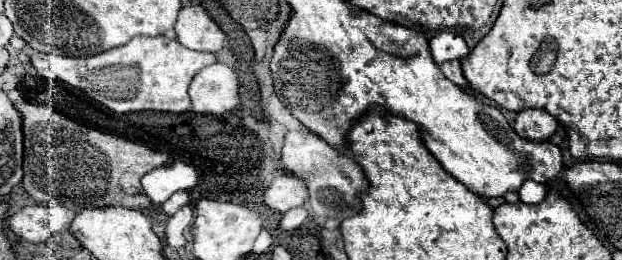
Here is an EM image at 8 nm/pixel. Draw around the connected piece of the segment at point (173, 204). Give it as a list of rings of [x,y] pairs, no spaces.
[[[181,190],[181,192],[175,192],[161,208],[163,208],[165,214],[175,214],[175,212],[181,210],[185,204],[189,204],[189,194]]]

